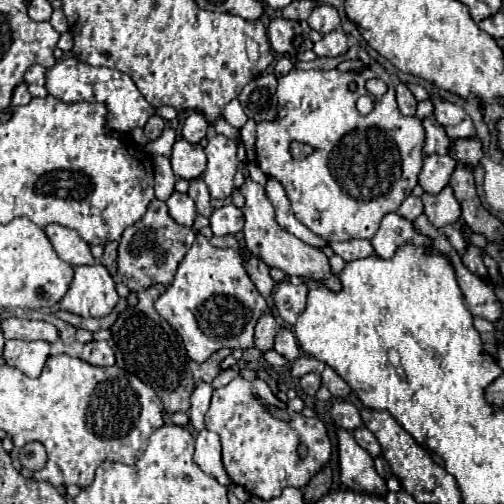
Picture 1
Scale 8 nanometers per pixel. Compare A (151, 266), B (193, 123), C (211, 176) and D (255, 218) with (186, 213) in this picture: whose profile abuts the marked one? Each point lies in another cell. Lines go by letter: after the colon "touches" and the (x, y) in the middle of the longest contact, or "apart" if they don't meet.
A: touches (173, 218)
B: apart
C: apart
D: apart

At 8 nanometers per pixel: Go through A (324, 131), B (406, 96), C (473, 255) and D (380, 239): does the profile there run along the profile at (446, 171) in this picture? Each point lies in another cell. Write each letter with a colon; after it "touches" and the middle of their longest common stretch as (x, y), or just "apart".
A: touches (421, 168)
B: apart
C: apart
D: apart

